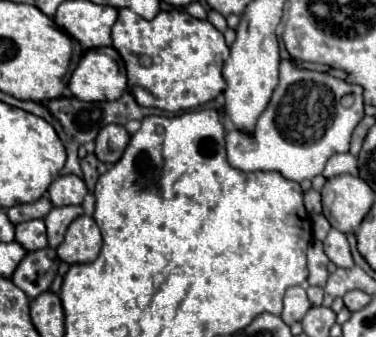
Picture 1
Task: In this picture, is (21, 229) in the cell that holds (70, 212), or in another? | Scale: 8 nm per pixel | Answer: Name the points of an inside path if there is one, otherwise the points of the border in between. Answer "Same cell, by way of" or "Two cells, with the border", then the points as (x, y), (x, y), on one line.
Two cells, with the border (44, 219), (47, 228), (47, 239), (49, 247)

